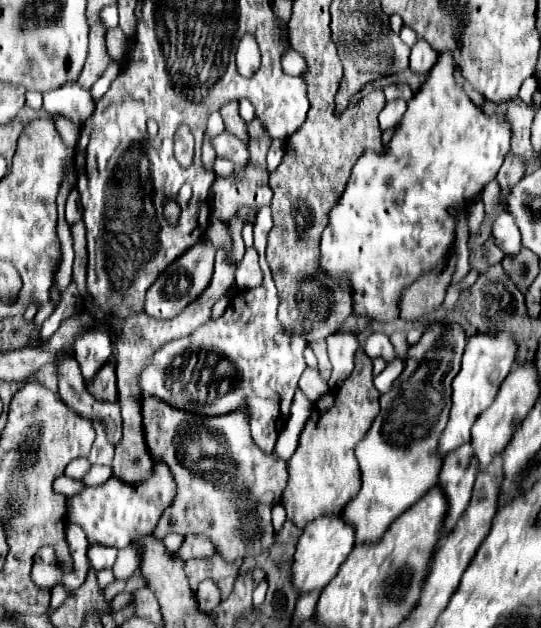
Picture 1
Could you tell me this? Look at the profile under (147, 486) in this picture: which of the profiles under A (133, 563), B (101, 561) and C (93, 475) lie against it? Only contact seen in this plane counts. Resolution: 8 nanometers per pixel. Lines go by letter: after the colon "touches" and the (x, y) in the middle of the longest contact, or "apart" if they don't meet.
A: touches (126, 546)
B: touches (105, 544)
C: touches (99, 483)

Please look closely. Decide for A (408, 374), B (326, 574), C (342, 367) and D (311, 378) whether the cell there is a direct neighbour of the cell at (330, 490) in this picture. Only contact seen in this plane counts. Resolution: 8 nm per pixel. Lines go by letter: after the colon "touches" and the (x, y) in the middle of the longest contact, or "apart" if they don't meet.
A: touches (355, 455)
B: touches (318, 518)
C: touches (342, 382)
D: touches (322, 396)

